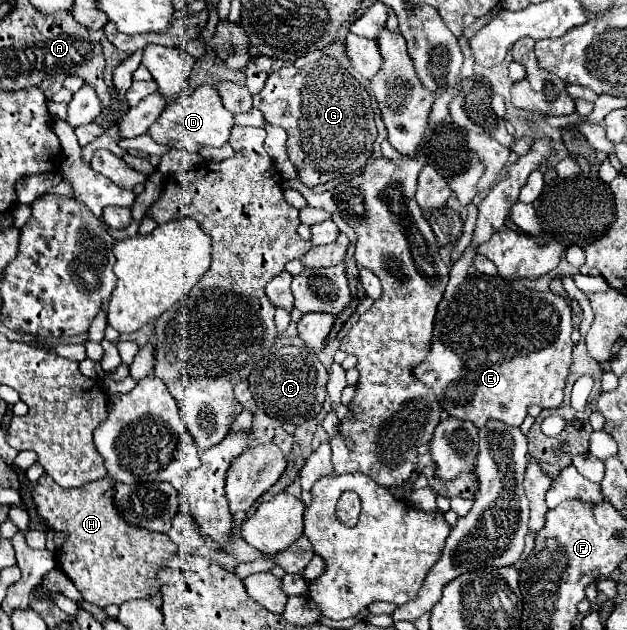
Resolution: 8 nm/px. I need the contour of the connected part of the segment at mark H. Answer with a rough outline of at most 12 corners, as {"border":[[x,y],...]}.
{"border":[[43,474],[55,560],[99,608],[155,600],[169,534],[123,520],[109,476],[65,490]]}

